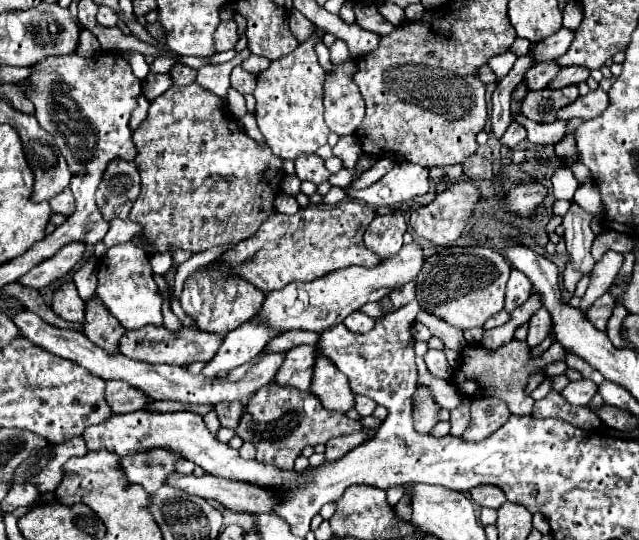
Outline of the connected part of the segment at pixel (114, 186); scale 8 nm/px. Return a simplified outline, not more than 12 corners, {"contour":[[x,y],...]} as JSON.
{"contour":[[115,159],[95,193],[107,221],[127,219],[141,191],[133,161]]}

